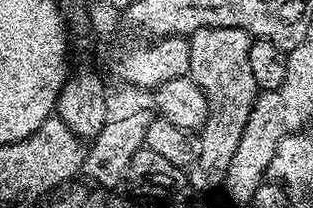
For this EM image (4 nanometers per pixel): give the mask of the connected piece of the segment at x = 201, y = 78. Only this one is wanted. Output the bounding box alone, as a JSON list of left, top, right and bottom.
[187,28,259,191]

